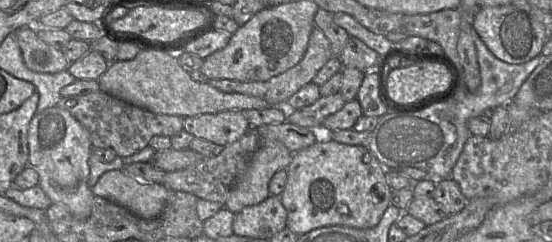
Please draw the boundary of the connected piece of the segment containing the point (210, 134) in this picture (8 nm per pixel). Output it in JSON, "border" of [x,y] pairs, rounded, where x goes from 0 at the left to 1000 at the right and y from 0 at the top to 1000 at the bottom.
{"border":[[[413,455],[332,488],[335,541],[400,603],[429,583],[455,529],[437,455]]]}

